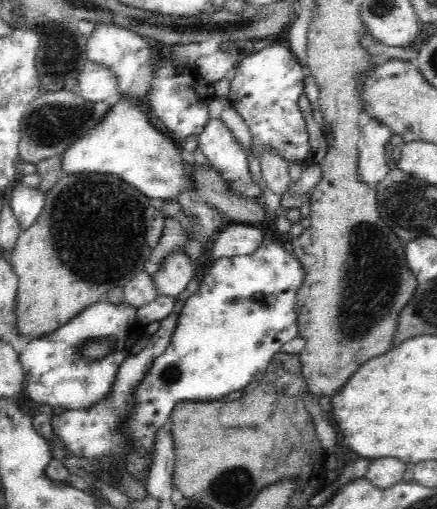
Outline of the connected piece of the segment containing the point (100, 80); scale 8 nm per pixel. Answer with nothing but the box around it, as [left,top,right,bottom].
[79,61,119,103]

